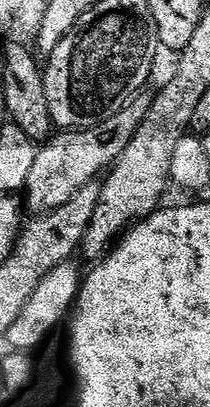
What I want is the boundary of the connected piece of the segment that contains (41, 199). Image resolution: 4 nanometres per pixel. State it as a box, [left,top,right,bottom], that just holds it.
[23,90,153,214]

